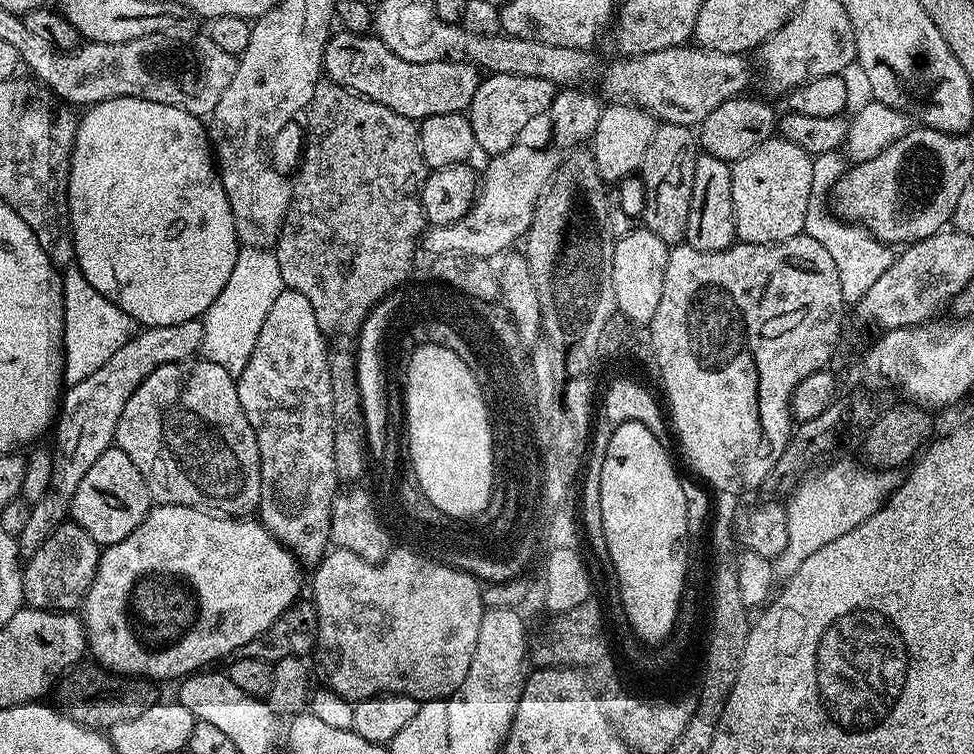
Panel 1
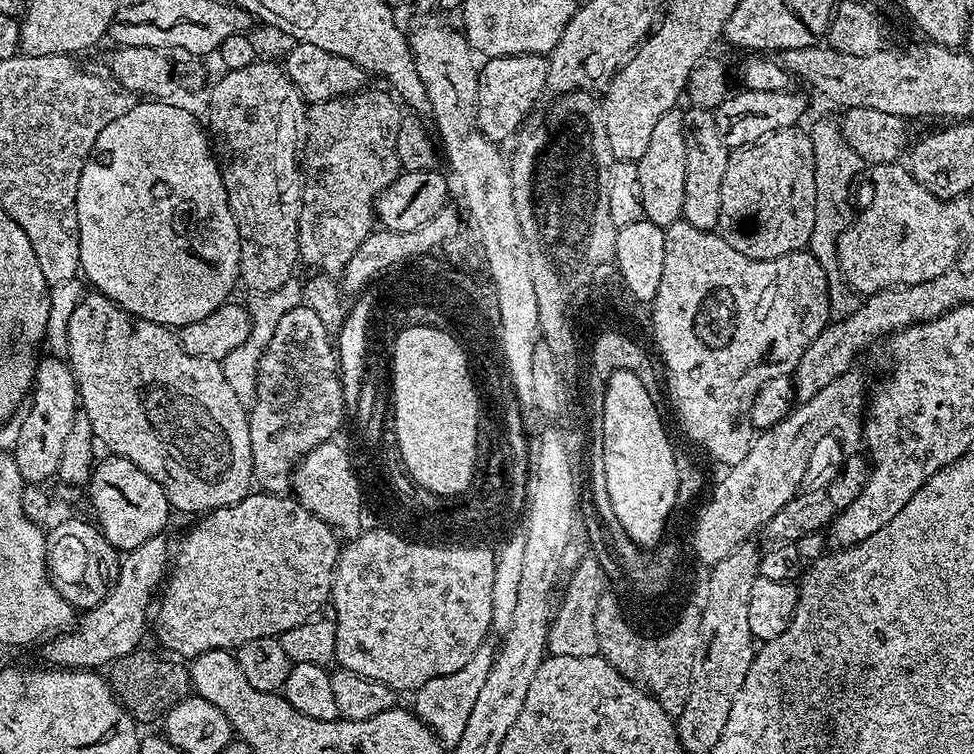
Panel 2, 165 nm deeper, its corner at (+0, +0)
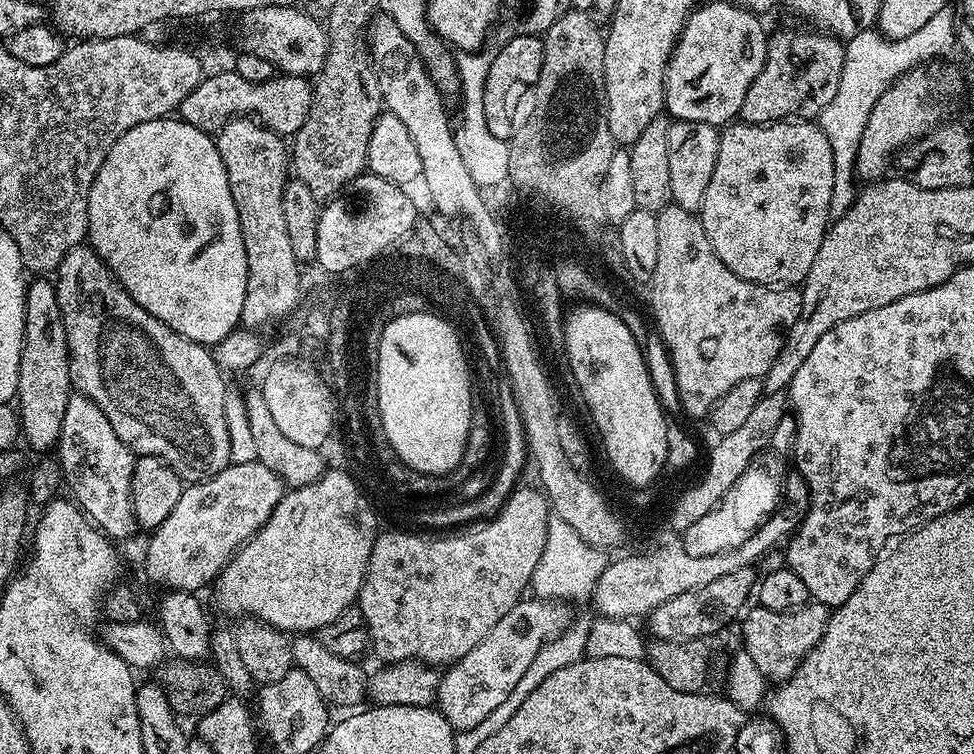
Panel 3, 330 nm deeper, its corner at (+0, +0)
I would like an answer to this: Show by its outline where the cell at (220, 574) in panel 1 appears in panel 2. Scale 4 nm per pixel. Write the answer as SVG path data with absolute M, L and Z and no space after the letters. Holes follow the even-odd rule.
M256 490L246 497L245 500L239 500L237 504L231 504L229 508L216 508L210 513L201 515L199 520L200 525L197 528L190 529L185 534L184 541L180 544L180 549L177 552L175 549L174 559L171 561L170 571L167 573L166 583L163 585L162 595L158 600L158 608L160 604L160 617L157 620L155 617L154 632L156 628L156 636L160 639L161 644L159 647L165 653L171 654L176 658L184 658L180 656L191 658L215 648L235 650L241 648L246 642L250 642L254 638L266 638L267 636L278 638L286 630L290 630L294 626L304 624L307 620L313 619L319 613L316 611L323 604L325 607L329 603L332 594L332 579L336 573L336 560L340 557L342 544L332 527L326 522L322 522L322 518L318 518L310 510L306 510L306 506L302 506L299 500L288 494Z

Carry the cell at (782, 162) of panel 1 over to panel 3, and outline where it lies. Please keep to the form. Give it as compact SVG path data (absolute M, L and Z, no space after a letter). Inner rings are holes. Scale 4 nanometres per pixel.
M732 122L720 132L718 163L714 165L714 175L710 186L706 186L706 198L702 198L698 215L718 258L722 258L738 278L769 286L796 286L807 278L830 225L828 211L833 190L834 154L819 123Z

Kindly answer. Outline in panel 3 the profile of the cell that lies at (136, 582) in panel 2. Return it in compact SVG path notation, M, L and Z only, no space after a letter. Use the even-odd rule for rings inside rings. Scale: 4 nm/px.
M259 460L242 462L241 464L229 463L216 476L207 480L192 482L181 491L178 506L170 510L166 522L158 526L151 533L152 541L148 544L148 557L144 564L148 567L148 576L156 584L161 584L161 589L174 592L187 592L196 594L199 588L204 588L213 583L220 571L232 560L232 555L253 536L261 526L274 514L274 506L284 496L286 485L270 466L262 466Z

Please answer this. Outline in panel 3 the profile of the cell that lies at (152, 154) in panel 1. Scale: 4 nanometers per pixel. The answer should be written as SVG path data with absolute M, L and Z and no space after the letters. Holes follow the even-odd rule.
M165 118L163 120L151 120L142 122L114 146L110 146L110 154L102 162L94 182L90 186L90 198L88 199L88 235L87 243L106 262L106 266L118 278L118 282L158 322L170 326L178 334L185 336L187 340L193 340L196 344L214 346L226 338L226 334L235 332L240 324L242 314L242 302L246 302L246 274L248 273L248 263L246 262L246 246L242 242L242 230L238 222L238 206L234 202L234 194L230 194L230 182L226 178L226 166L222 166L222 154L218 154L218 146L215 139L209 133L203 132L200 128L190 126L179 118Z

